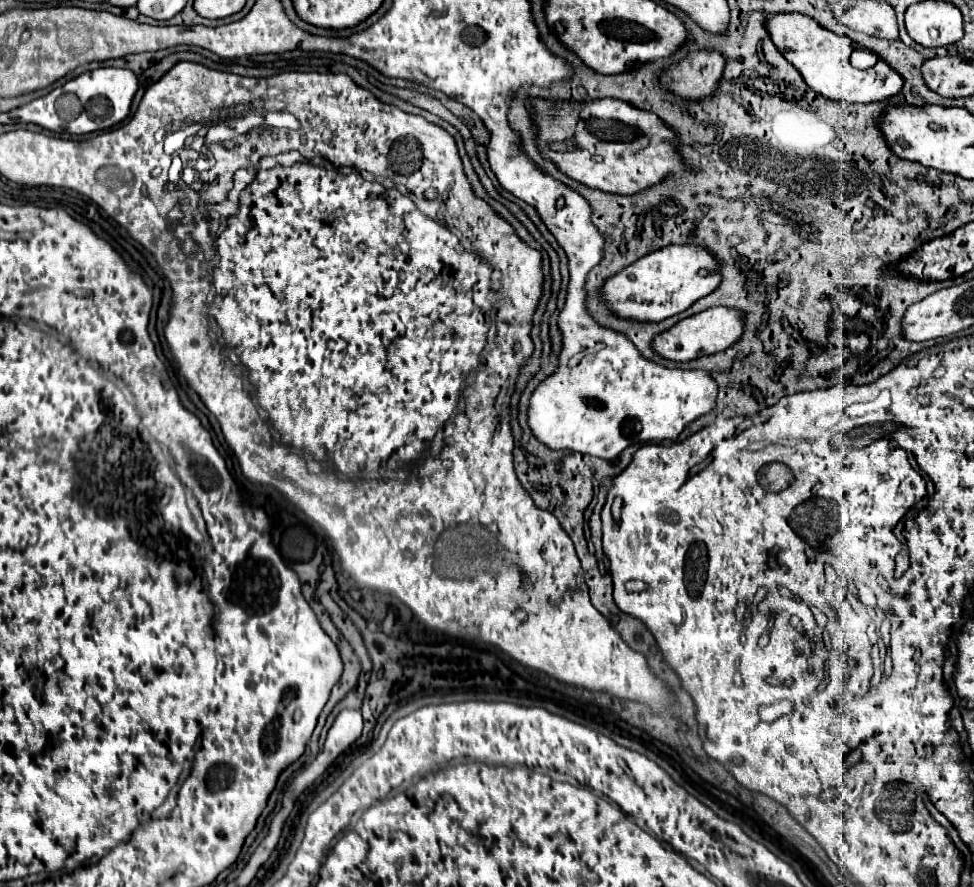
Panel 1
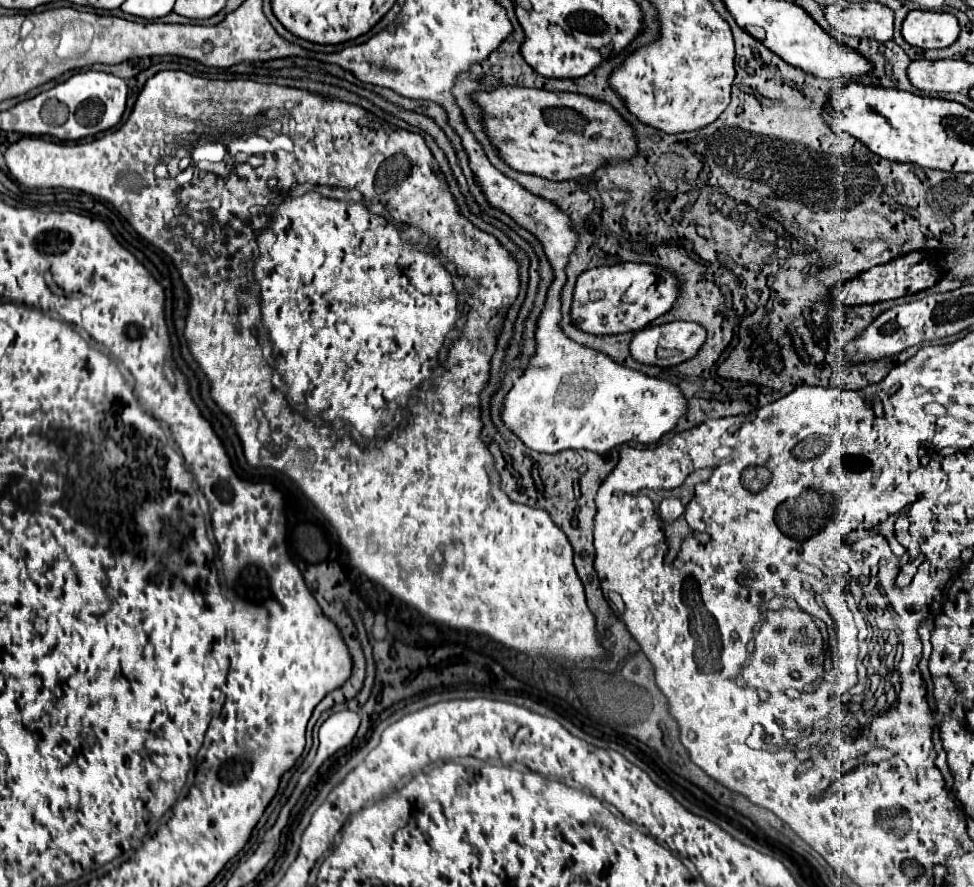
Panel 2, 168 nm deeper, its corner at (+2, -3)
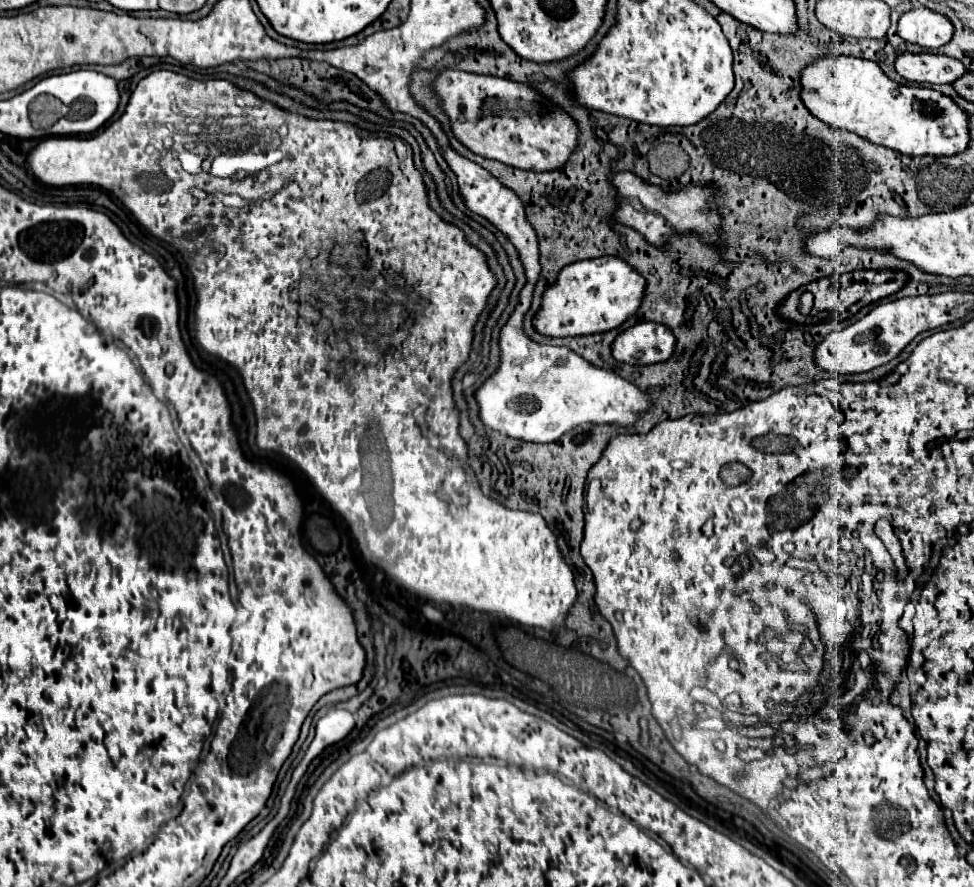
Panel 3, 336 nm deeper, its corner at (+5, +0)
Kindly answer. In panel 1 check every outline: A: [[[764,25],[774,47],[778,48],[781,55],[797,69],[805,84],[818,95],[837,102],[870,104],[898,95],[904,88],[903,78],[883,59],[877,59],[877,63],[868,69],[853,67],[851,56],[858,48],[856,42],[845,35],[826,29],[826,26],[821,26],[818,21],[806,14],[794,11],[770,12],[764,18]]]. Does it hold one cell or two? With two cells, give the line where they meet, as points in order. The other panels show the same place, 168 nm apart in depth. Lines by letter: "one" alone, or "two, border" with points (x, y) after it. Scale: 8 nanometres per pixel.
A: one

